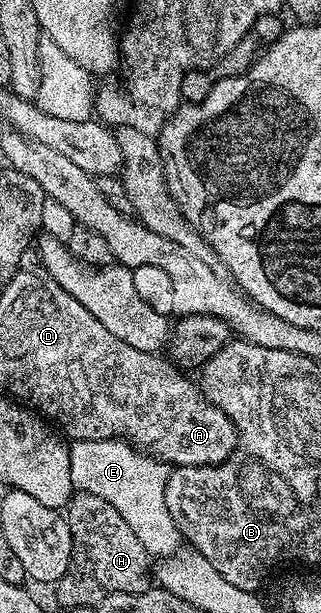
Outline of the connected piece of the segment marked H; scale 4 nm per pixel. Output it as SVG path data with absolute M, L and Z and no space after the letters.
M75 493L66 504L66 511L65 526L71 537L73 571L81 578L92 579L103 593L141 595L152 586L147 576L149 556L145 545L137 533L125 525L125 517L121 517L117 509L101 505L95 495Z

